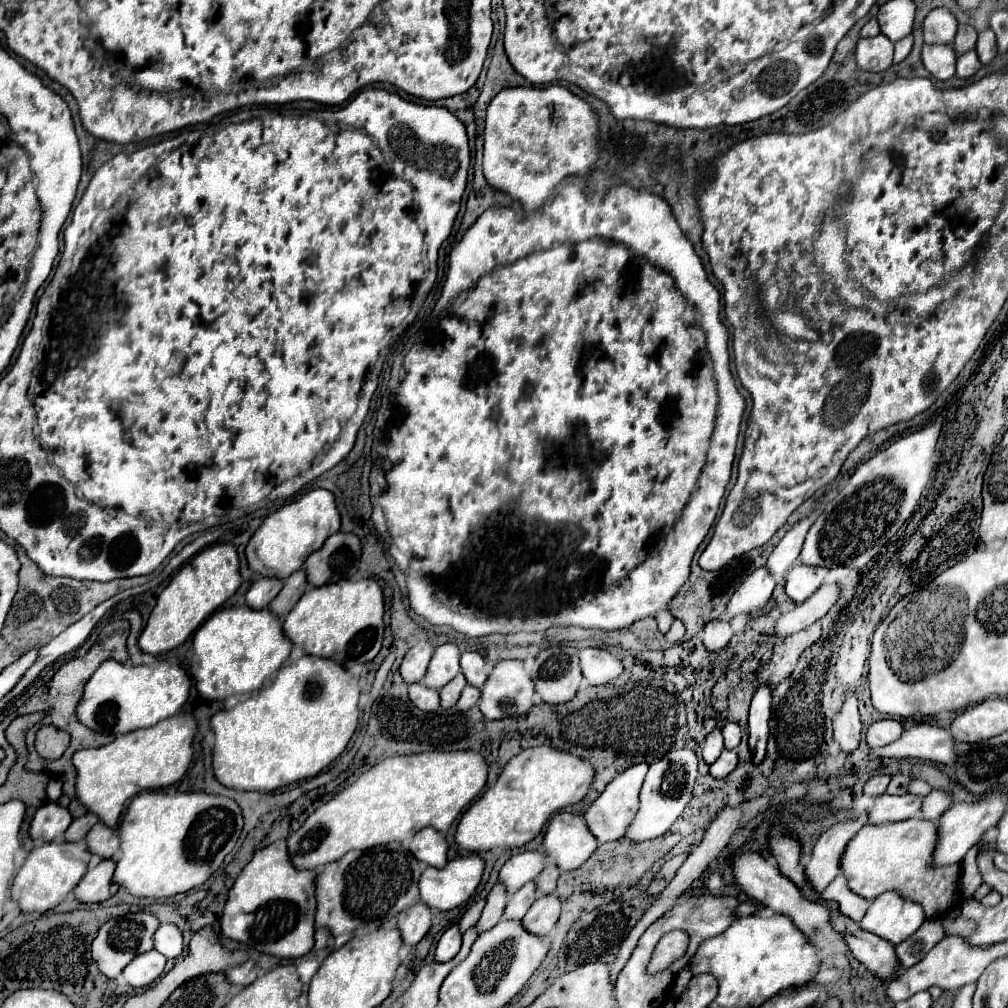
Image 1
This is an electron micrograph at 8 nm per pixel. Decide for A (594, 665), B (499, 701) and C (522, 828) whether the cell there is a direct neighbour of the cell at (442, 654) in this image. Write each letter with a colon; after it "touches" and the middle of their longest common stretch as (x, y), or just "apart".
A: apart
B: apart
C: apart

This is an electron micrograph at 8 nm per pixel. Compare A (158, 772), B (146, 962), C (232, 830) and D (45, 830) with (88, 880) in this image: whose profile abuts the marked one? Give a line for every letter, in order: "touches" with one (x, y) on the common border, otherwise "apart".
A: apart
B: apart
C: touches (112, 874)
D: apart

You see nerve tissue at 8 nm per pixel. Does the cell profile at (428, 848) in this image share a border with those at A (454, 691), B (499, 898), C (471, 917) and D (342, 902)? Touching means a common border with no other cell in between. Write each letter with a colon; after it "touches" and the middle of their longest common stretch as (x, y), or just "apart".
A: apart
B: apart
C: apart
D: touches (415, 857)

